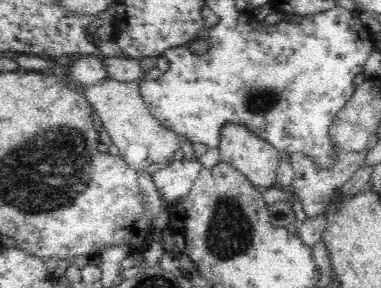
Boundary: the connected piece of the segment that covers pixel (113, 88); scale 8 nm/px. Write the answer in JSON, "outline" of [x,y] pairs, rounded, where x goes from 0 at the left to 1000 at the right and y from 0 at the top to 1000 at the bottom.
{"outline":[[[375,260],[349,285],[273,274],[220,309],[218,330],[249,392],[265,406],[270,441],[312,517],[312,542],[333,576],[360,597],[381,594],[407,566],[449,563],[472,538],[478,493],[470,472],[425,438],[399,399],[370,337],[365,288]]]}

